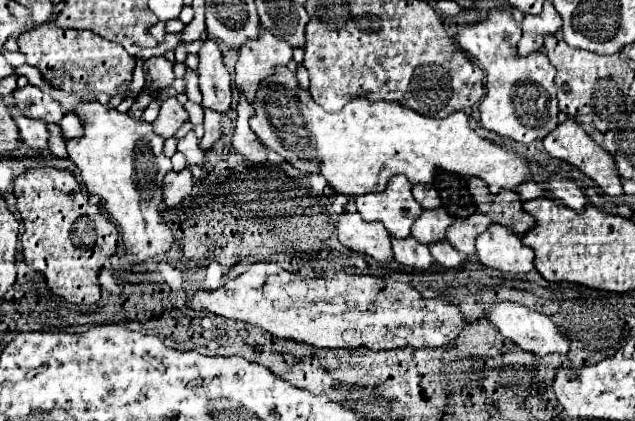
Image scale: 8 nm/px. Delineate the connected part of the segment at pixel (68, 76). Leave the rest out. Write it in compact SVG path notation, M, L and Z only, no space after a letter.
M37 26L23 32L17 38L19 50L27 56L27 64L43 72L43 76L65 92L105 92L109 96L117 94L123 82L131 82L135 68L135 58L115 42L109 42L89 30L63 30L57 26Z

